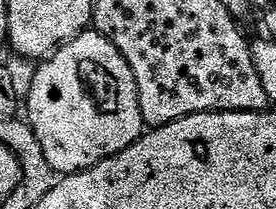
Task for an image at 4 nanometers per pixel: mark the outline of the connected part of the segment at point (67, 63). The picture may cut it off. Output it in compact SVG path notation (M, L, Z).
M84 31L60 45L38 65L39 70L32 75L27 93L25 89L25 117L56 174L70 175L92 169L98 161L125 151L143 136L145 122L135 76L118 47L102 33Z

